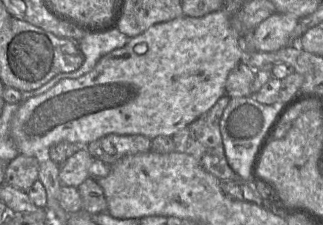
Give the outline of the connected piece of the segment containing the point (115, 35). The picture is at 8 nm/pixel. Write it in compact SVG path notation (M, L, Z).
M118 26L116 28L97 33L87 33L79 40L80 47L85 55L85 61L82 66L73 72L60 73L53 77L43 86L38 89L21 92L22 100L26 101L29 98L41 95L51 89L60 80L79 78L88 72L92 71L97 62L111 51L124 47L129 42L129 37L123 34Z

